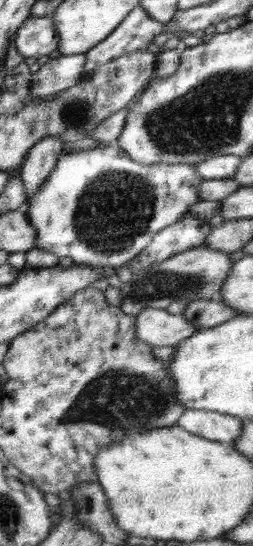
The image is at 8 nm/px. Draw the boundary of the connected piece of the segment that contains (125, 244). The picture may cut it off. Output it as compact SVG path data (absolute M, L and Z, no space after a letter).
M113 142L92 150L63 152L41 190L26 200L25 213L37 230L37 249L69 257L75 264L123 268L149 245L159 230L177 222L201 201L197 189L201 182L194 165L139 163Z

